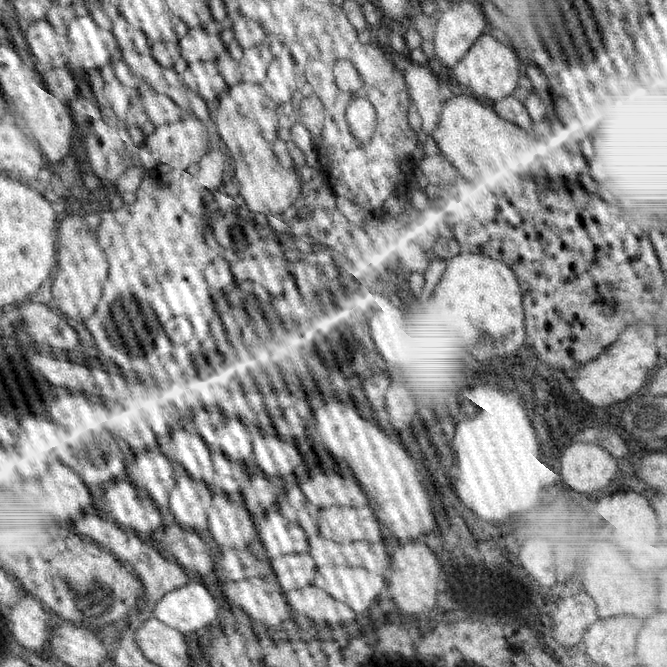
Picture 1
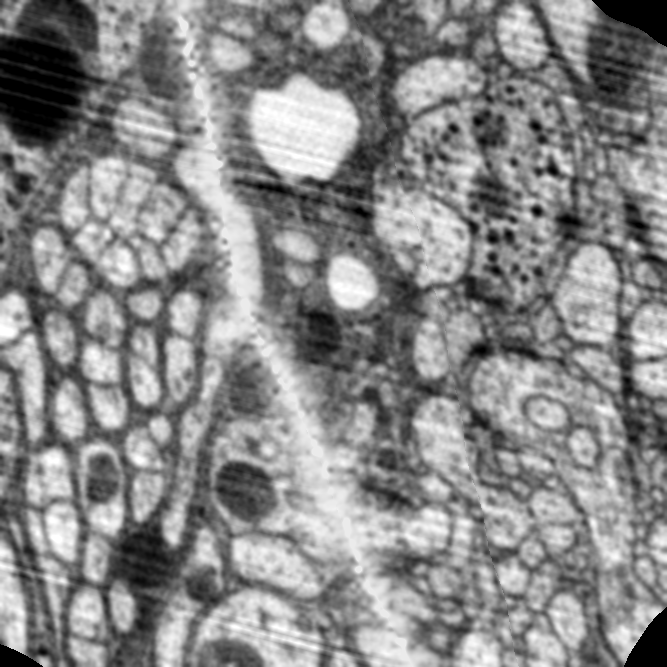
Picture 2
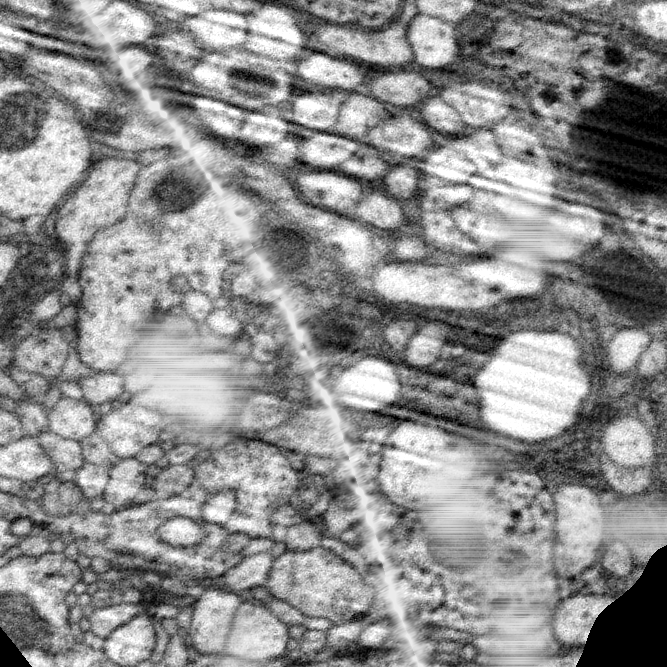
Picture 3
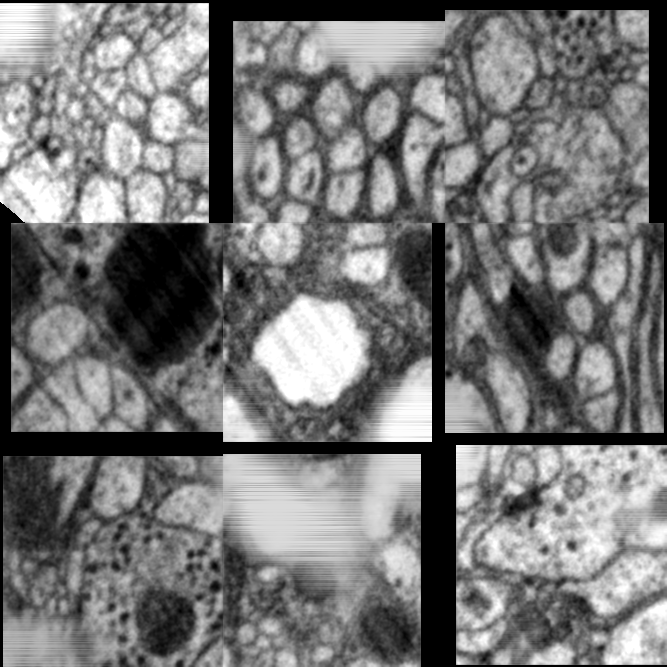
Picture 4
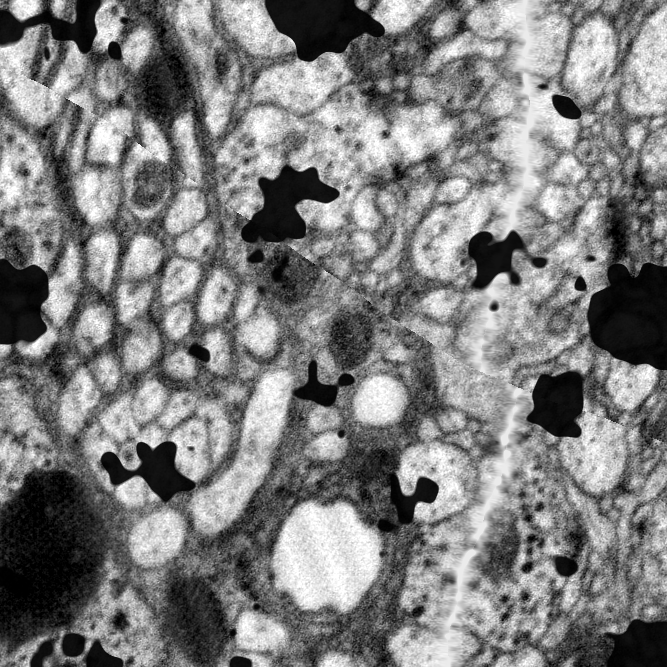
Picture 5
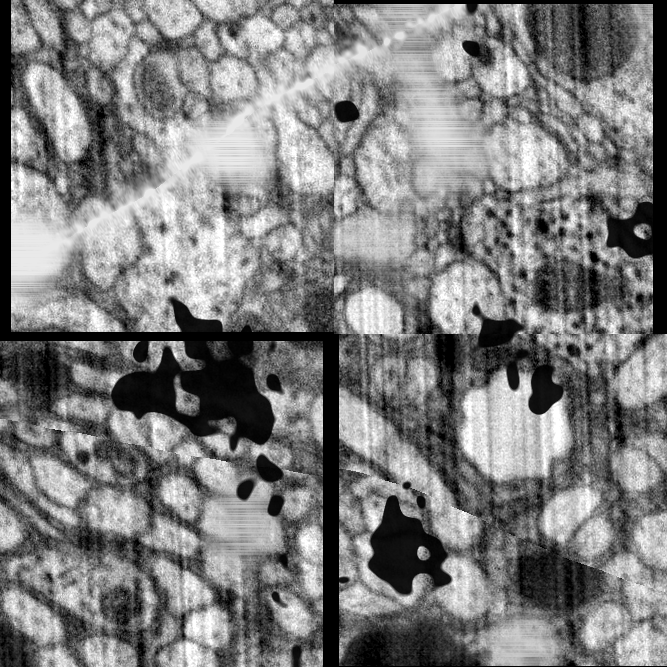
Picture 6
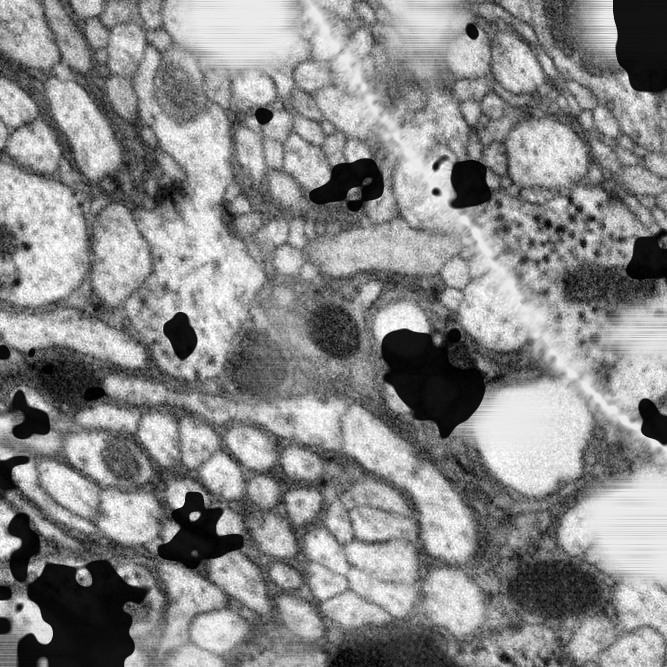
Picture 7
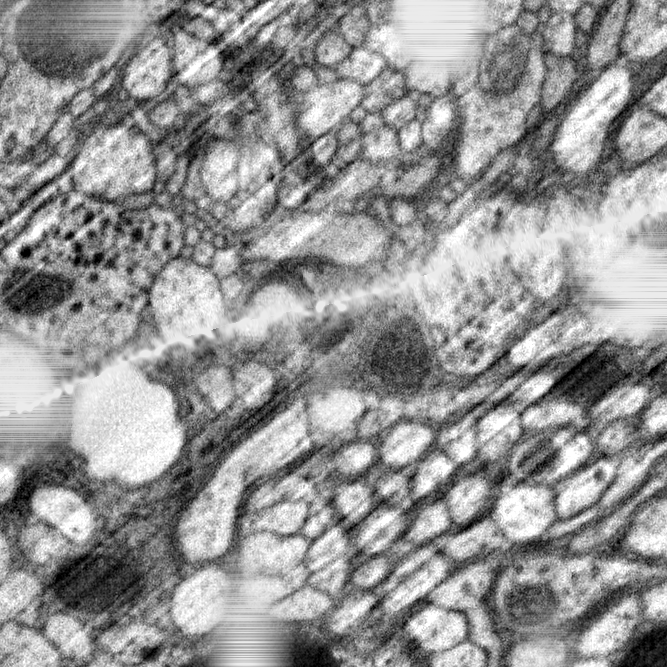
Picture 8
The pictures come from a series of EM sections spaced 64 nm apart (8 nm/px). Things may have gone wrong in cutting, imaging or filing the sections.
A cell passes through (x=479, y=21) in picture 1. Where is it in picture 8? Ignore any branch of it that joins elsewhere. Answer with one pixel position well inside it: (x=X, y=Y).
(x=195, y=61)

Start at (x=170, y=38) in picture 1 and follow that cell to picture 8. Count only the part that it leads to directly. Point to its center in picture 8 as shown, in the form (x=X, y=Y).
(x=497, y=4)

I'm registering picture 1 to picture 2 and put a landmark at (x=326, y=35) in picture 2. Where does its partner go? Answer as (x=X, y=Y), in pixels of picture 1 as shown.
(x=585, y=461)

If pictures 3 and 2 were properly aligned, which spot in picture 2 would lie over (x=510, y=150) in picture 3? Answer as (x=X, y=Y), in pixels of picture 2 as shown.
(x=86, y=203)

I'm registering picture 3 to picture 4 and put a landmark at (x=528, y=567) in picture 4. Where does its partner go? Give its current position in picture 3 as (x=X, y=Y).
(x=89, y=311)

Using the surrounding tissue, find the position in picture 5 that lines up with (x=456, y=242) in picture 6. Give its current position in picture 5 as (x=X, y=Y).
(x=491, y=449)

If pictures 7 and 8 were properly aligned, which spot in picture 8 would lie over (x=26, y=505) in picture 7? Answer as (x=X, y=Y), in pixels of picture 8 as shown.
(x=638, y=500)

